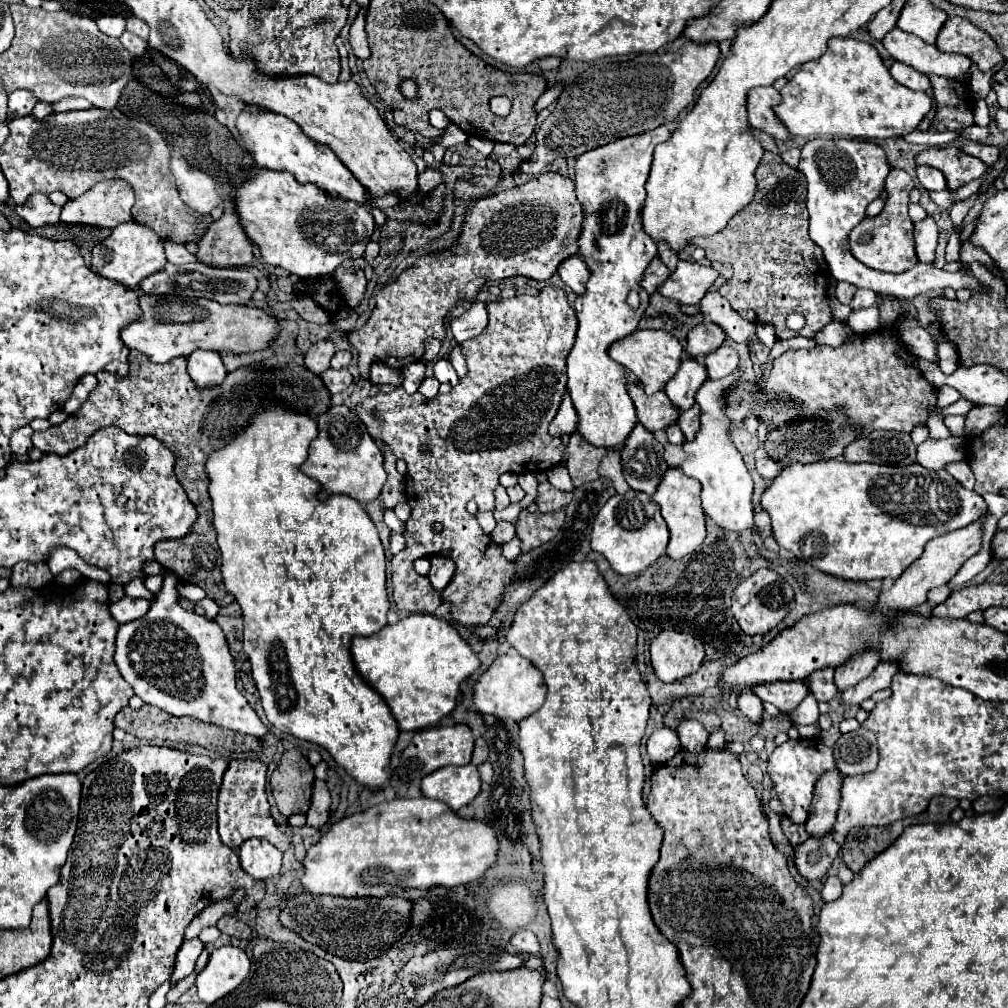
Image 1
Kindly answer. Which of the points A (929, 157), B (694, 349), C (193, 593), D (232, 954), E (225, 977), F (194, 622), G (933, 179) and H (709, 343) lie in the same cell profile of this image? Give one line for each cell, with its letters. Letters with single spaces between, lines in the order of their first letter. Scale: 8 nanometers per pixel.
A
B H
C
D E
F
G

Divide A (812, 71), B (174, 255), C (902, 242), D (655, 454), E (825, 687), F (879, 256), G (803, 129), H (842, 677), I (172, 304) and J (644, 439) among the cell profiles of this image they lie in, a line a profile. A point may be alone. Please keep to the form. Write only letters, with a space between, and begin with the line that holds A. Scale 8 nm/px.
A G
B
C F
D J
E
H
I

